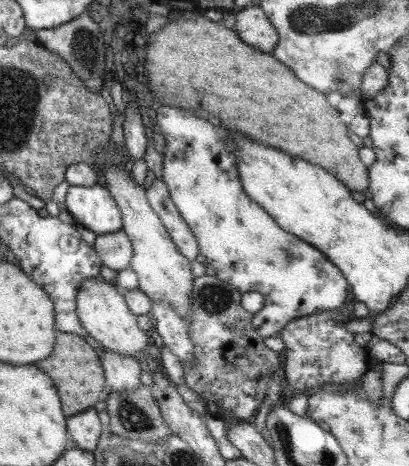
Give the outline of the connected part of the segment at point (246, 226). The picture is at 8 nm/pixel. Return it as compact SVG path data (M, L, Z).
M159 107L157 109L157 116L155 121L157 125L159 125L159 129L161 129L161 135L163 135L163 139L166 139L166 147L165 152L163 154L163 175L161 176L161 181L165 183L167 189L169 190L171 199L175 202L177 209L180 211L181 217L187 222L189 229L193 232L193 235L196 237L198 241L198 246L200 249L200 254L206 257L206 264L211 265L215 270L215 275L230 283L231 286L237 289L237 292L243 294L247 292L259 292L265 298L265 306L258 313L256 313L253 317L253 326L255 332L263 337L263 339L267 339L267 337L278 336L278 333L283 330L283 327L286 327L292 320L300 319L304 316L323 314L326 312L339 312L345 300L347 299L347 295L349 295L349 286L348 281L345 279L345 276L341 273L341 270L335 266L333 262L322 251L315 249L310 243L299 239L299 237L295 237L295 235L291 233L287 233L287 231L283 231L282 227L279 227L279 224L259 205L259 203L255 203L253 199L249 198L249 195L245 193L243 189L243 185L241 185L241 179L239 177L239 169L237 168L237 159L235 159L235 155L233 155L233 150L237 147L233 147L233 143L231 141L225 141L225 139L221 139L223 137L223 133L225 133L225 129L223 127L213 127L211 123L207 123L207 121L203 121L203 119L199 119L199 117L195 117L191 111L183 111L183 109L175 109L175 107Z

